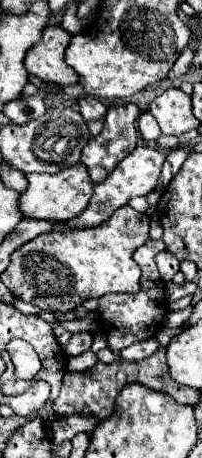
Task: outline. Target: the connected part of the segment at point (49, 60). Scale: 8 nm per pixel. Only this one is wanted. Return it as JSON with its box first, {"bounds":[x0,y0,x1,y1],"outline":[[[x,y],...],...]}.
{"bounds":[24,26,76,86],"outline":[[[48,26],[42,32],[40,42],[28,50],[24,66],[28,74],[48,78],[48,82],[60,82],[62,86],[76,84],[76,74],[64,62],[64,52],[70,44],[70,34],[60,26]]]}

